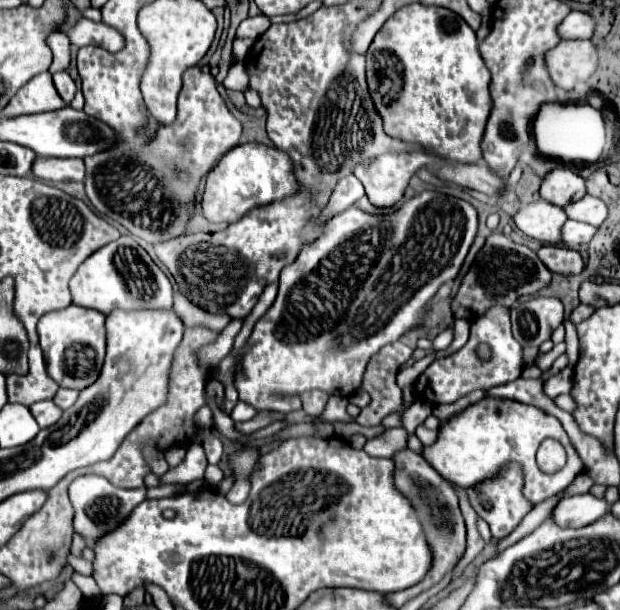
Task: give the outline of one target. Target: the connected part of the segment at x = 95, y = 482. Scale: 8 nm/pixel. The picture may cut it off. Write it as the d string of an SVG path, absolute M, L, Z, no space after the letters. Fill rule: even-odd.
M81 475L69 485L69 499L75 509L75 533L79 533L89 547L93 547L105 533L115 531L131 515L131 511L147 499L147 489L119 489L101 475Z

